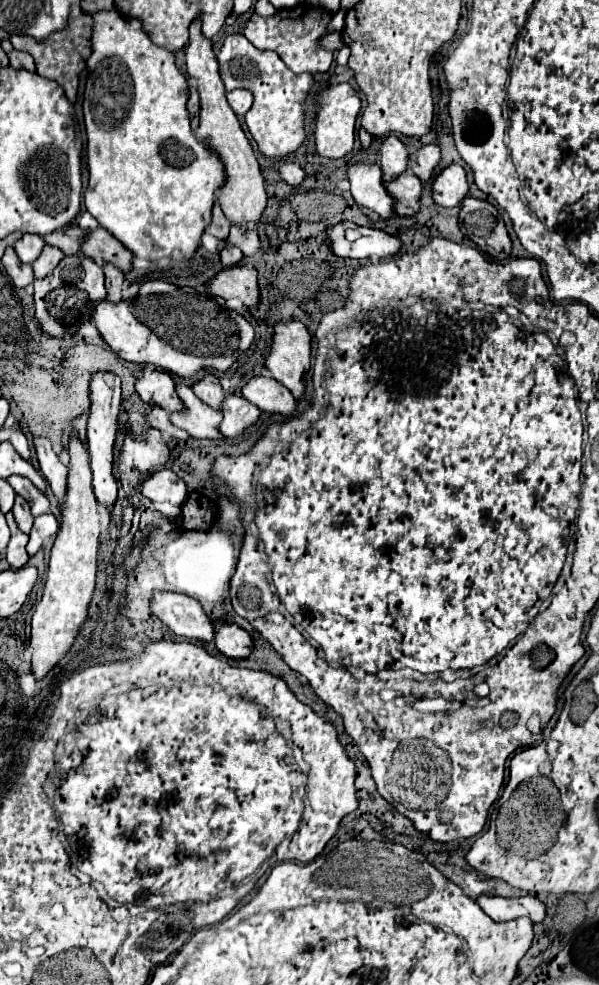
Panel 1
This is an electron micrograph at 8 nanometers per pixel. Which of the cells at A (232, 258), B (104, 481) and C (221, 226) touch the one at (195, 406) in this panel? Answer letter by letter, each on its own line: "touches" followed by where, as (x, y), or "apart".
A: apart
B: apart
C: apart

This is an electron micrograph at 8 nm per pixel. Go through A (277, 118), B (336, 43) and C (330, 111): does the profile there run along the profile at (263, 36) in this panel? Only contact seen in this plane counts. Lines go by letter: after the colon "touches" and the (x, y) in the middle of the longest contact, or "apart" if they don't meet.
A: touches (278, 55)
B: touches (321, 46)
C: apart

